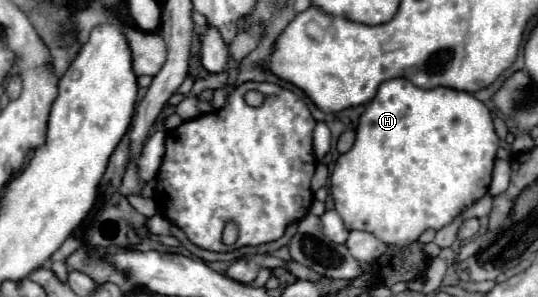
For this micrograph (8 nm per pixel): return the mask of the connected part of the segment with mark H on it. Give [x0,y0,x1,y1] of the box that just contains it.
[331,78,499,246]

